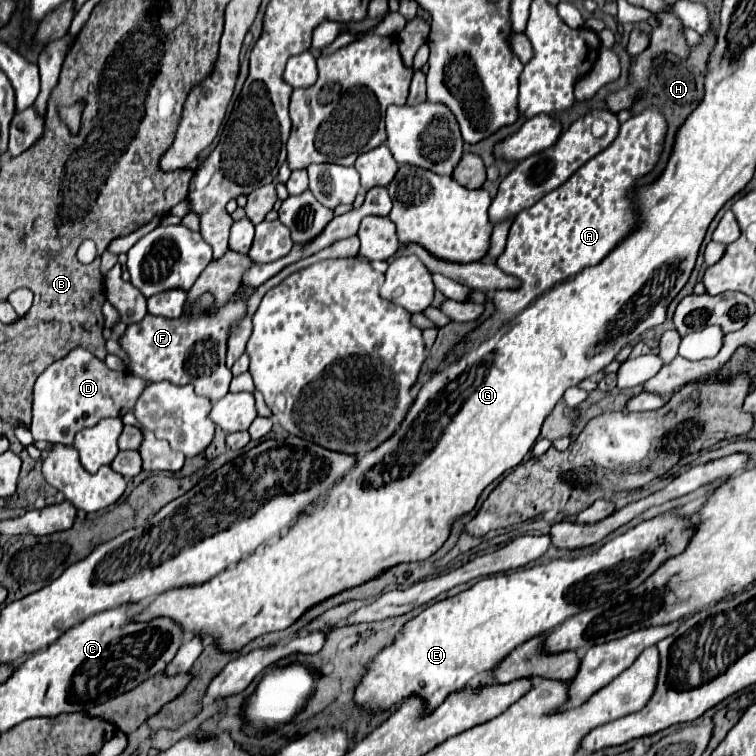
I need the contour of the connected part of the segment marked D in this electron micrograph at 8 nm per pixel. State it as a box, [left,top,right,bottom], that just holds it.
[32,348,146,444]

